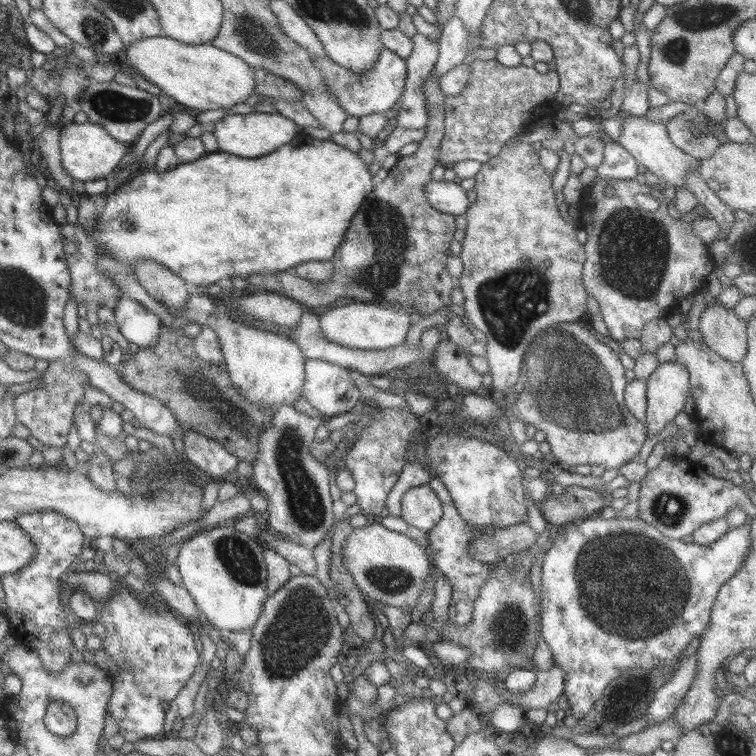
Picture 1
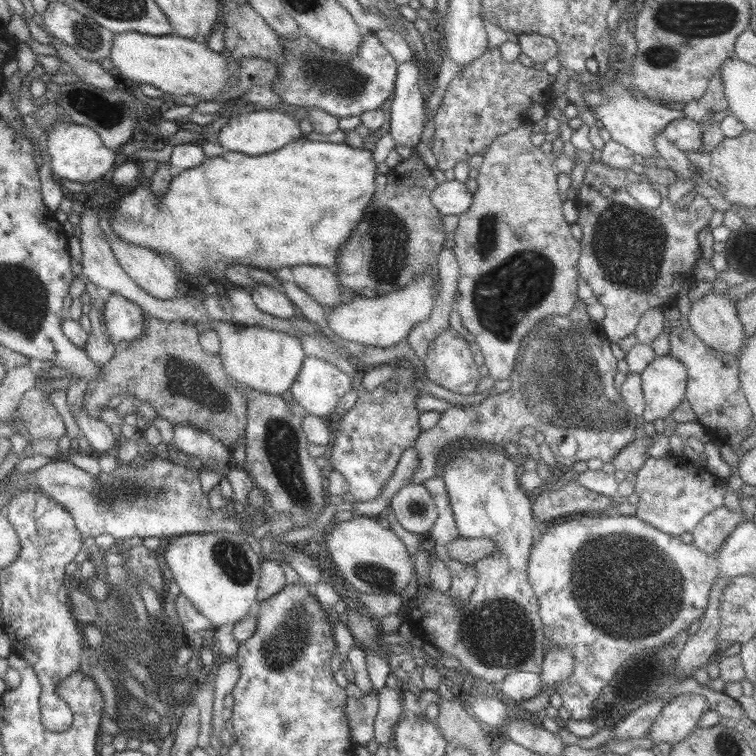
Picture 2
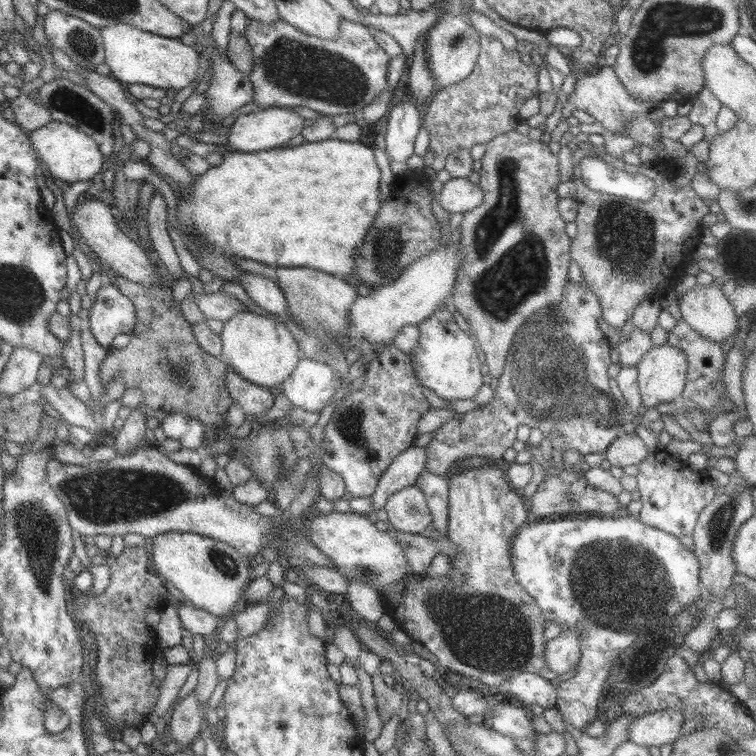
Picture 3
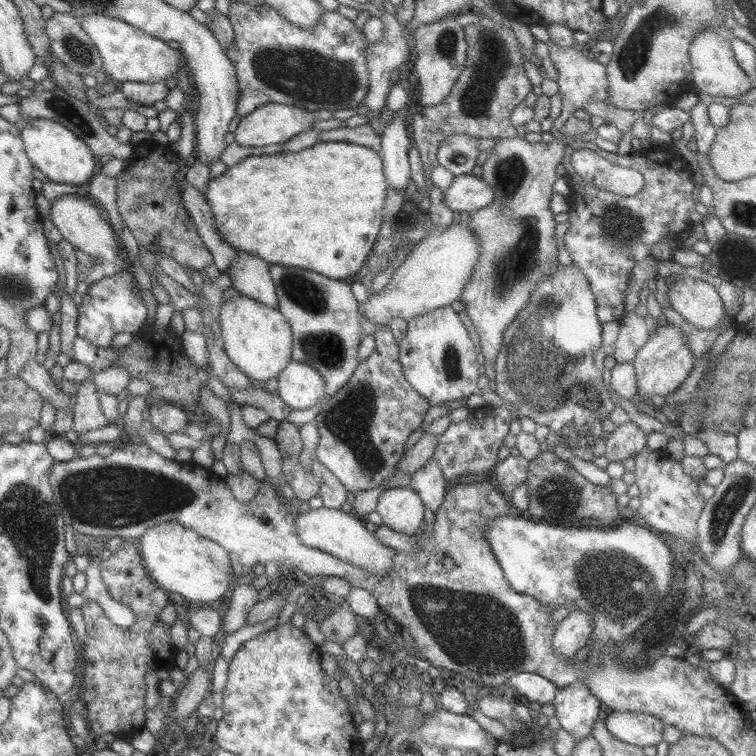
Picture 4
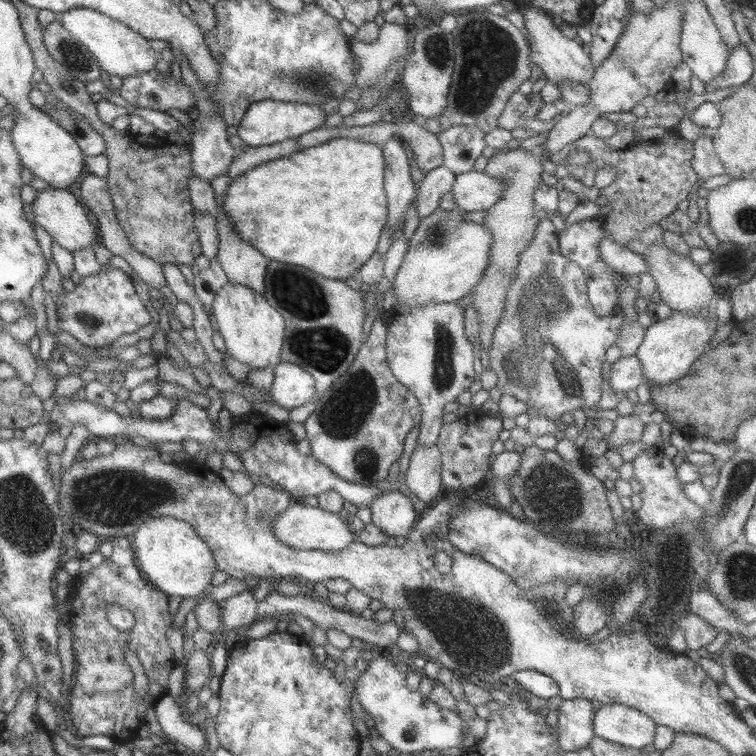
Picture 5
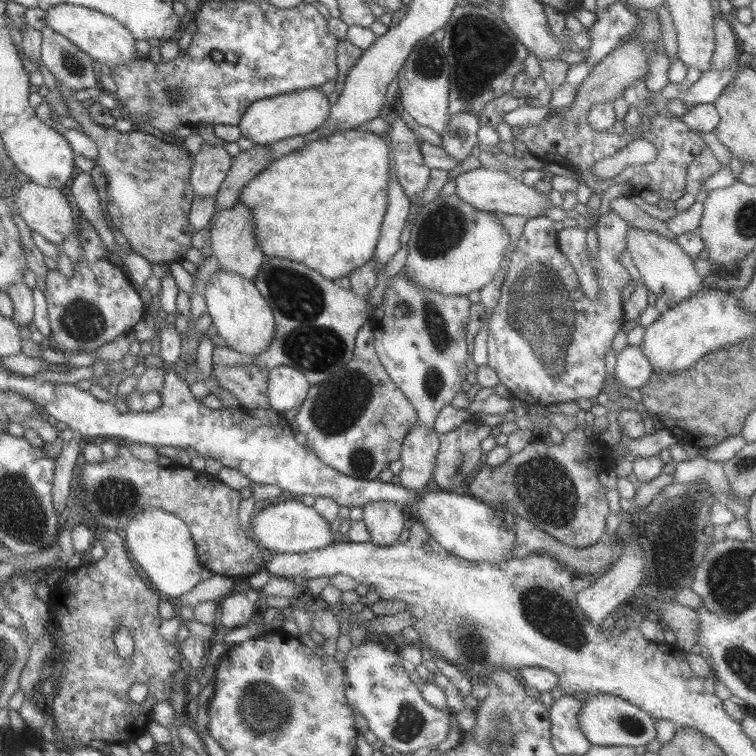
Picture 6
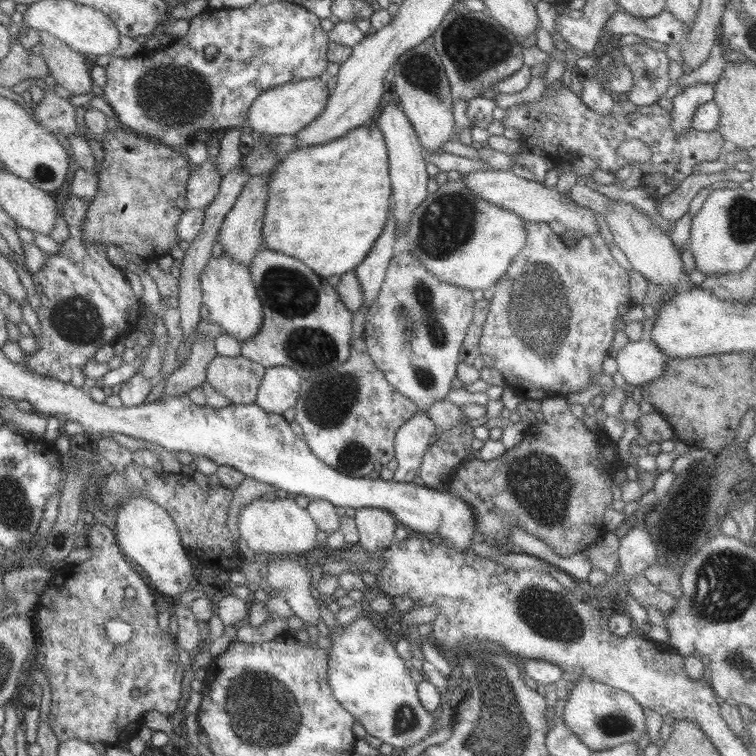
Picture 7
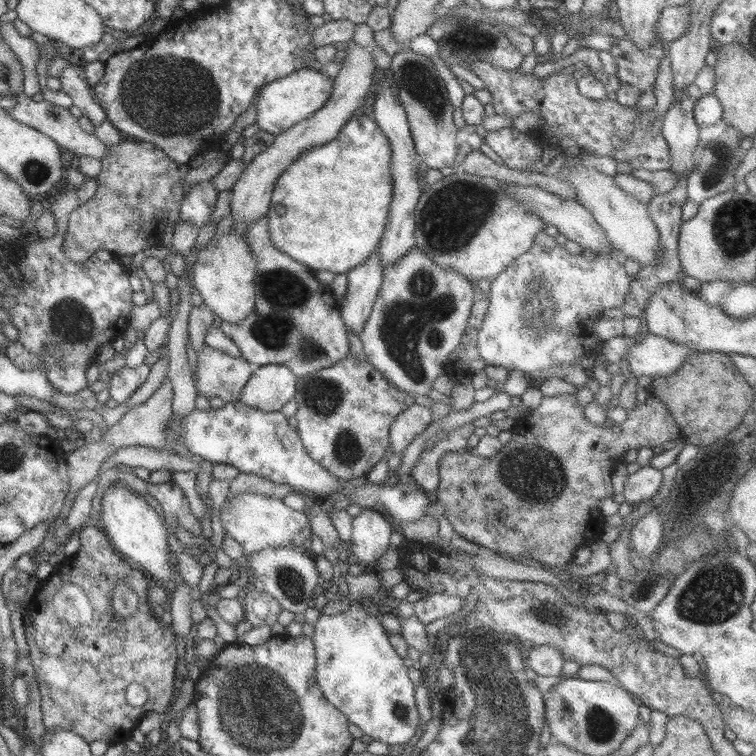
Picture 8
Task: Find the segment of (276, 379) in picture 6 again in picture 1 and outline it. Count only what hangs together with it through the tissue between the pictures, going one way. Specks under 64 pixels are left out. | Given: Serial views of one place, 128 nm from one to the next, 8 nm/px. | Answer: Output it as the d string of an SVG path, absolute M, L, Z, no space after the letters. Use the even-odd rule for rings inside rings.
M306 359L300 397L324 419L352 412L362 401L348 374L341 366Z

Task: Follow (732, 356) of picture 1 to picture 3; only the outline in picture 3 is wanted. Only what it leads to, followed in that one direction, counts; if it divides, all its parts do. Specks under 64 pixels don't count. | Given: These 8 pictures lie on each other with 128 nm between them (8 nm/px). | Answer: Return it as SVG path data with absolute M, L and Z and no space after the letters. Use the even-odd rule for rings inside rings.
M713 284L687 290L678 300L681 318L702 338L721 345L738 327L739 317L732 306Z

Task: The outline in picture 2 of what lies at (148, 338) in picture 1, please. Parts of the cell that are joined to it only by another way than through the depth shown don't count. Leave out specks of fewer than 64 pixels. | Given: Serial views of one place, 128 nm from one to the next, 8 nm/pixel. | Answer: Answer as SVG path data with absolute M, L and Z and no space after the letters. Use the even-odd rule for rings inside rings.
M111 294L103 303L102 326L107 340L118 344L133 341L142 334L142 310L133 302Z

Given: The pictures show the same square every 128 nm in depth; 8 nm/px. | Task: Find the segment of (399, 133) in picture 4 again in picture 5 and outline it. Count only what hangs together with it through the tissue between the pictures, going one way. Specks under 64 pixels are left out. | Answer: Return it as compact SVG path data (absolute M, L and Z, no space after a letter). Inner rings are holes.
M389 138L381 147L383 153L383 188L386 198L387 234L391 236L407 207L416 195L415 186L409 176L409 164L405 146L398 138Z

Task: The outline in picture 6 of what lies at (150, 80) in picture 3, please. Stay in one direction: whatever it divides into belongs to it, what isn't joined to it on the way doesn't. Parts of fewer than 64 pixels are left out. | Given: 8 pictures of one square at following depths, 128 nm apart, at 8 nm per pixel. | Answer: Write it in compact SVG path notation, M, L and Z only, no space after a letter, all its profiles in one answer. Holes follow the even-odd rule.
M57 4L45 9L43 22L45 22L45 27L51 28L57 34L61 34L63 38L67 38L69 42L73 43L73 46L77 46L79 50L82 50L89 58L96 60L99 64L112 67L135 59L135 54L133 54L135 38L119 22L98 13L96 10L82 6Z

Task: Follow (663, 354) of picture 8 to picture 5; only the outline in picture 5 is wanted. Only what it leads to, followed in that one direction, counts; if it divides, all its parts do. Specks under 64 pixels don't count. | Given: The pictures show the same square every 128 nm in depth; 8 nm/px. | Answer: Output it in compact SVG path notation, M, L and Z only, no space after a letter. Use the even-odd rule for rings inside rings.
M634 355L620 357L611 365L609 387L614 393L625 395L628 391L635 390L639 382L644 380L642 367Z

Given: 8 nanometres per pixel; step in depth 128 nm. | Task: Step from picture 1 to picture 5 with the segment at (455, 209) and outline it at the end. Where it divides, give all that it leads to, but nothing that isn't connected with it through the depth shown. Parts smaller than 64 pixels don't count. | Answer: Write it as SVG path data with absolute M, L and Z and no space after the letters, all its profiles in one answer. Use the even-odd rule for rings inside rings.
M472 168L455 175L450 192L457 209L463 212L477 212L487 210L499 200L503 185L499 179Z

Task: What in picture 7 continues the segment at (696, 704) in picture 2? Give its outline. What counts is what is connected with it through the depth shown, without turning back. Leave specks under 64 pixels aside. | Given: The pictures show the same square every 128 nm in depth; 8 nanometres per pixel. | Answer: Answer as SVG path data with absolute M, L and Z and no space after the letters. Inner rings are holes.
M576 680L561 694L565 700L561 720L573 732L581 744L592 752L611 749L624 742L637 742L645 734L645 715L643 708L622 690L589 680Z

